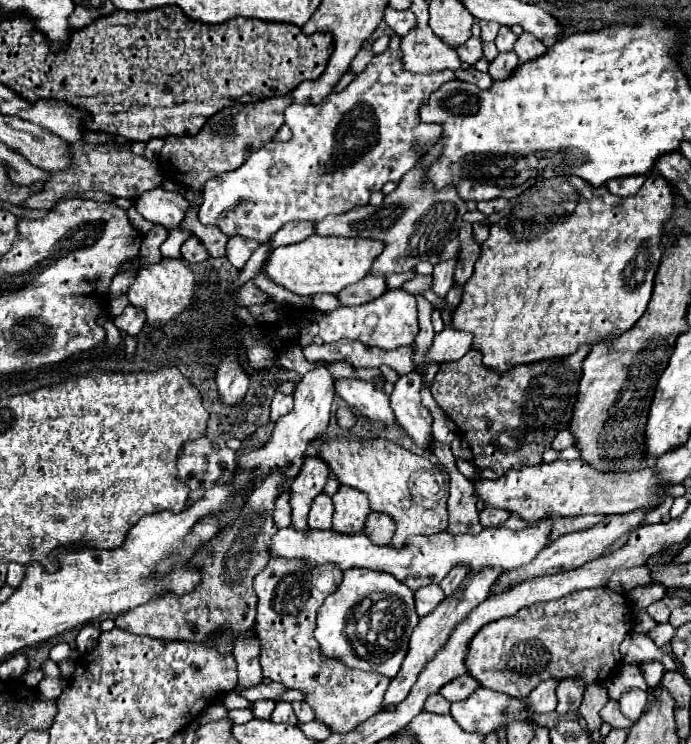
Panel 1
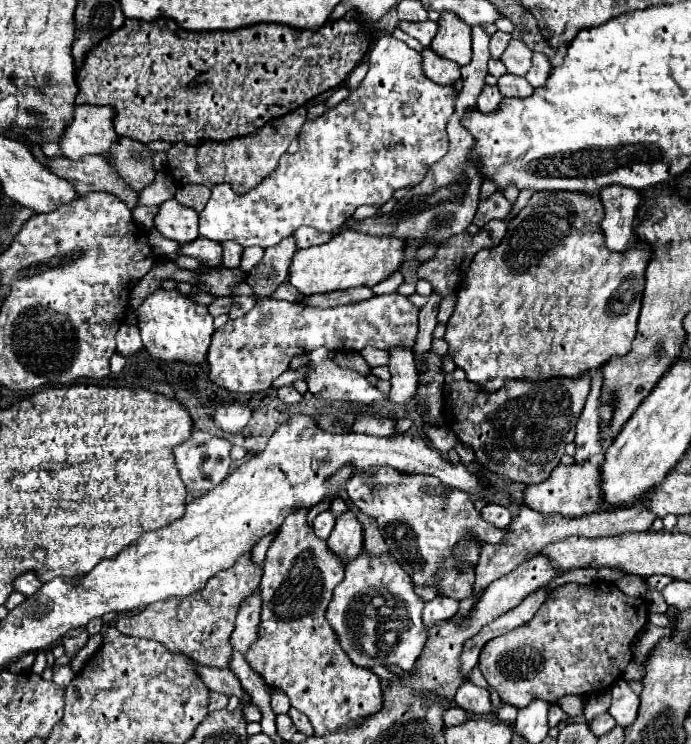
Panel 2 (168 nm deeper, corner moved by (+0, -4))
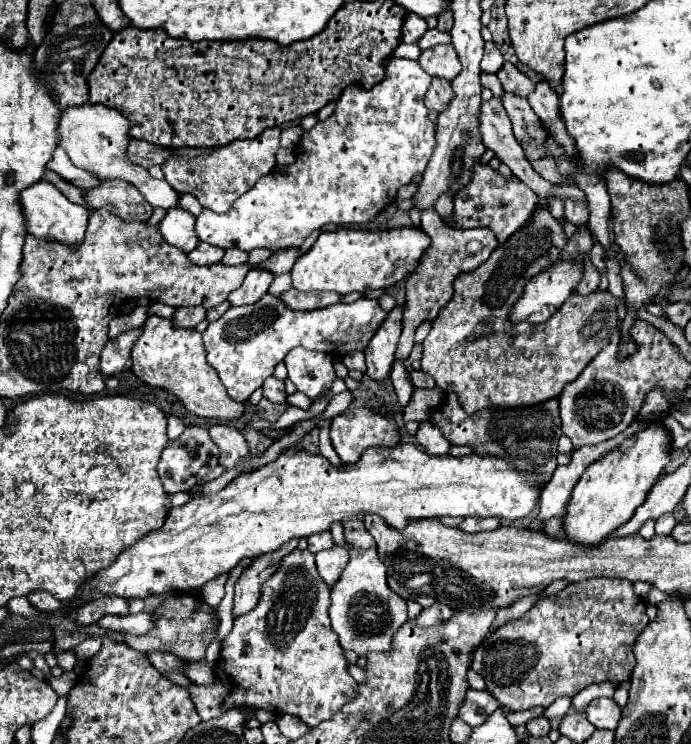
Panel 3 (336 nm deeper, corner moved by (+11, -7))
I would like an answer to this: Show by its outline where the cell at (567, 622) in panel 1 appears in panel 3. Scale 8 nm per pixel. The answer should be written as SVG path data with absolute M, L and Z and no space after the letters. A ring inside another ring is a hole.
M592 578L592 580L584 580L580 584L568 584L562 592L554 594L554 596L548 596L544 600L538 600L522 618L516 618L516 620L508 620L504 622L502 626L498 626L476 650L474 654L474 660L472 660L472 670L476 670L484 680L486 680L486 690L492 692L492 696L496 696L496 700L510 708L510 710L528 710L528 708L534 708L534 706L540 706L540 708L546 708L550 706L556 698L560 696L568 696L568 698L574 698L580 690L584 690L586 686L590 684L602 684L602 682L612 682L614 686L620 686L624 682L630 680L632 676L632 670L636 666L636 658L634 658L634 642L638 638L638 634L644 630L644 626L650 622L650 618L646 616L646 604L640 596L634 594L634 586L628 582L628 580L620 580L620 578Z

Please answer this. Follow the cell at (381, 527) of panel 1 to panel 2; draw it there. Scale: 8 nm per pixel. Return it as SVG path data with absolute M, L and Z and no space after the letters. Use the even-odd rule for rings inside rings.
M363 513L359 515L359 521L363 523L363 537L365 537L365 543L363 543L363 553L369 555L369 557L377 557L377 555L383 555L383 553L389 553L387 549L387 543L383 541L379 529L377 529L377 523L375 519L369 519L365 517Z

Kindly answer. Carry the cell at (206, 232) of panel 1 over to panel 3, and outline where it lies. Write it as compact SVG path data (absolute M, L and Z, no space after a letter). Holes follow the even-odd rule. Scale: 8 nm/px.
M226 250L224 254L224 260L222 264L228 264L228 266L234 266L234 264L246 264L248 262L248 252L242 252L242 250Z

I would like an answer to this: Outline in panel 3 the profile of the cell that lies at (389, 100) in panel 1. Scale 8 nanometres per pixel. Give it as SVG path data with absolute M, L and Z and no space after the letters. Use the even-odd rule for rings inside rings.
M390 58L386 64L386 80L376 84L372 90L348 86L336 104L336 112L326 122L318 122L310 132L304 132L296 162L292 166L276 166L268 176L264 176L264 180L256 182L252 192L240 196L226 214L204 210L196 218L198 238L224 250L282 250L300 246L314 230L322 228L324 224L372 222L386 206L396 200L400 186L410 184L414 176L424 172L432 156L436 144L436 126L428 118L428 108L424 106L424 96L430 88L430 80L432 78L420 68L416 60Z

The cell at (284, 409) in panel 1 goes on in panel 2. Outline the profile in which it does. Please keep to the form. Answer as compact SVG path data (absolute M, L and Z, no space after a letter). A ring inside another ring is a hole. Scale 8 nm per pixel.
M281 387L277 391L277 397L283 401L283 403L299 403L303 399L303 395L299 391L295 391L295 387Z

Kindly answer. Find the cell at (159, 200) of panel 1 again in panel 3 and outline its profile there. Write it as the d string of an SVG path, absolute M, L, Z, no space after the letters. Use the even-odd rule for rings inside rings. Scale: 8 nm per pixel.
M170 208L164 220L160 222L160 232L168 244L184 252L192 252L200 242L196 236L194 224L196 224L196 218L190 212L182 208Z

